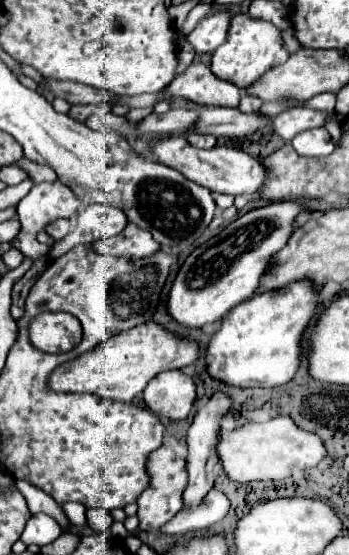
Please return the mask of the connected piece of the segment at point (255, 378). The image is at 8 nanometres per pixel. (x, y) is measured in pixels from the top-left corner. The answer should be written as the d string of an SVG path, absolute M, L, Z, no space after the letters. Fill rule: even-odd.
M307 280L291 282L285 288L269 290L237 304L221 320L221 328L207 344L207 374L239 388L275 388L287 384L299 368L301 336L313 318L315 306L317 290Z

